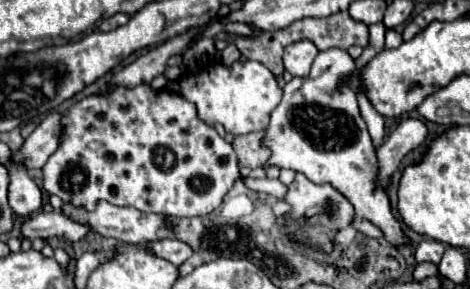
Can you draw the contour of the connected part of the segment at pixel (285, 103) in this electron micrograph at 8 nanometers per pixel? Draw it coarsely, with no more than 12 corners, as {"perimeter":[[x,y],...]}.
{"perimeter":[[330,48],[284,86],[266,144],[276,164],[330,184],[392,246],[410,246],[378,184],[352,90]]}

